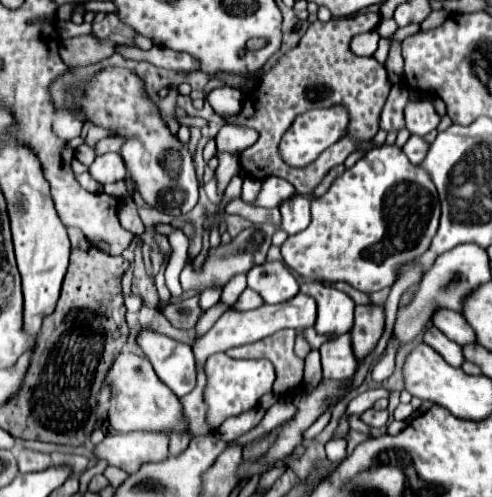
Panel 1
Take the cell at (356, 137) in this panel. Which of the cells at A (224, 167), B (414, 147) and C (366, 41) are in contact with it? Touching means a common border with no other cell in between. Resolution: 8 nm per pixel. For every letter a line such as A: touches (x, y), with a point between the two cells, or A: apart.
A: touches (240, 161)
B: apart
C: touches (352, 39)

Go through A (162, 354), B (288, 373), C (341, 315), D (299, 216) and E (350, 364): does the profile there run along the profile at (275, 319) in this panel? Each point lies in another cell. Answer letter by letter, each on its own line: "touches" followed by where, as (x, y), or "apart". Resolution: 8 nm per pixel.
A: touches (193, 355)
B: touches (264, 337)
C: touches (315, 304)
D: apart
E: apart

